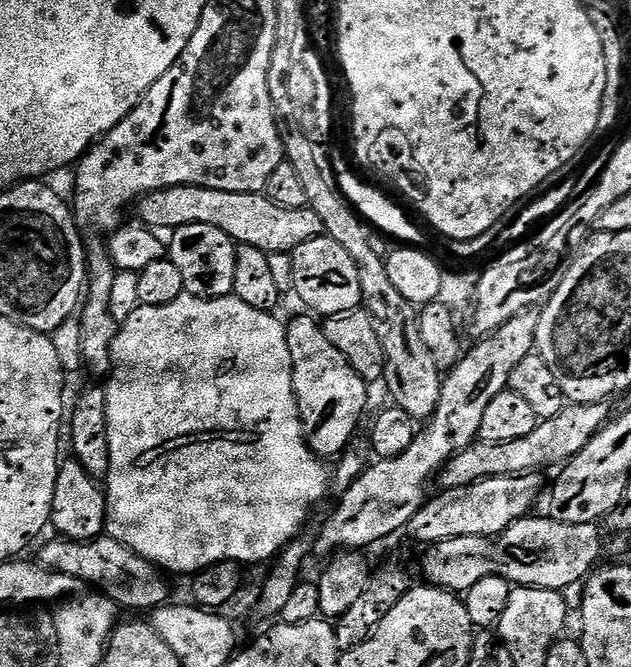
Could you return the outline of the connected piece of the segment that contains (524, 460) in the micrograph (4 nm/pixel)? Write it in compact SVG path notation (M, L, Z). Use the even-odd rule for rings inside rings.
M565 403L564 409L554 418L539 421L526 438L514 438L514 442L486 442L477 439L476 443L466 446L458 454L451 456L440 468L438 484L441 489L470 486L486 478L502 478L503 476L527 476L539 473L539 468L548 468L551 464L563 466L574 459L578 450L604 429L610 419L609 405Z

